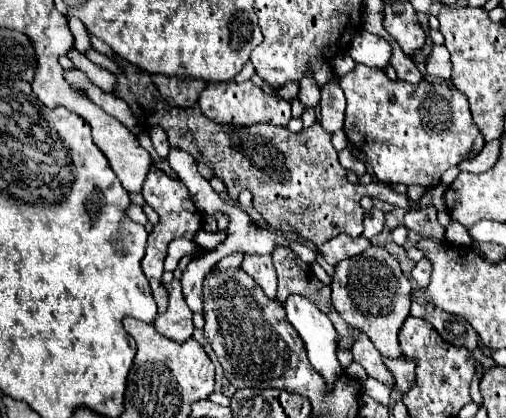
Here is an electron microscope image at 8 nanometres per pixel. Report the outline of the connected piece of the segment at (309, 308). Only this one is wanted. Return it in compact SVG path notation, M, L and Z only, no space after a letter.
M289 296L283 306L287 312L287 320L297 330L297 334L301 336L301 340L307 348L307 356L309 356L311 366L319 372L319 376L323 376L327 390L331 392L335 388L335 384L345 376L345 370L337 358L337 332L331 326L331 320L311 300L307 300L303 296Z

